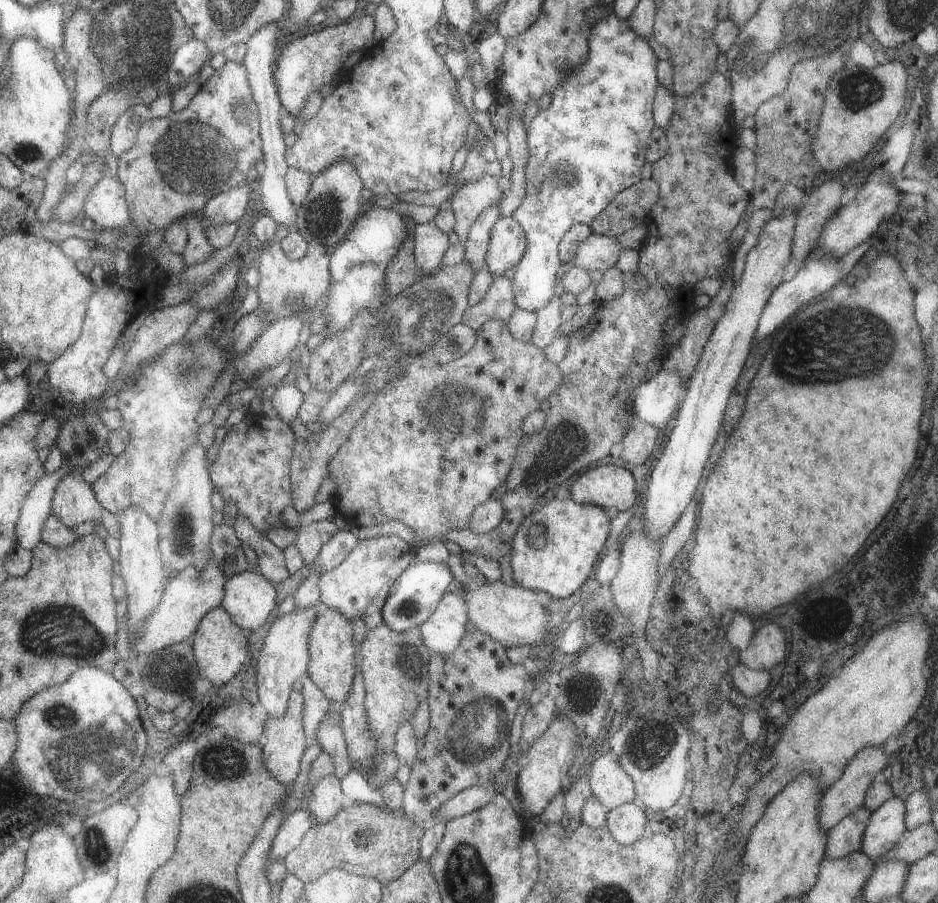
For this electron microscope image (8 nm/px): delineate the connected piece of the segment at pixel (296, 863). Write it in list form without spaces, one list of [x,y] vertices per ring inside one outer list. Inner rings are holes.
[[[347,802],[333,820],[325,824],[315,824],[299,842],[299,846],[283,858],[287,876],[293,874],[303,884],[317,880],[327,870],[345,870],[357,876],[375,878],[381,886],[393,882],[401,876],[419,856],[419,840],[425,832],[421,822],[415,822],[401,814],[391,814],[387,808],[365,804],[365,802]]]

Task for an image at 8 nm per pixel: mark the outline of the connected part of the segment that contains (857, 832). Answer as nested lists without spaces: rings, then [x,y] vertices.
[[[861,806],[853,810],[851,814],[847,814],[843,820],[839,820],[827,832],[825,860],[839,860],[839,858],[847,858],[849,854],[859,852],[869,816],[871,812]]]

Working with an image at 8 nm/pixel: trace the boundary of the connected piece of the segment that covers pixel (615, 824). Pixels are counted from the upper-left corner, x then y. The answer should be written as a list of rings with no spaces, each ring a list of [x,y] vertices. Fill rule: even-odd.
[[[635,800],[621,804],[607,812],[605,826],[615,842],[619,842],[623,846],[631,844],[643,836],[643,828],[647,826],[645,808],[641,804],[637,804]]]

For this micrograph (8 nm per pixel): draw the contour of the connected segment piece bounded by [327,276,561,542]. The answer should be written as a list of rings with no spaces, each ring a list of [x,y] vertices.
[[[495,276],[495,280],[491,282],[487,294],[475,306],[469,306],[463,312],[461,324],[467,324],[469,328],[473,328],[475,330],[475,338],[477,338],[475,344],[471,346],[471,350],[463,354],[463,358],[457,358],[457,360],[453,360],[449,364],[439,364],[435,360],[429,360],[425,354],[415,354],[409,360],[409,364],[403,366],[403,370],[395,378],[391,378],[379,392],[375,392],[375,398],[369,404],[367,412],[357,420],[357,424],[353,426],[353,432],[349,434],[345,444],[337,450],[337,454],[327,464],[327,474],[331,474],[333,480],[335,480],[335,512],[349,526],[375,526],[375,524],[387,524],[391,520],[399,520],[407,528],[413,530],[415,540],[427,536],[433,542],[439,542],[435,538],[441,538],[441,534],[447,534],[449,530],[465,528],[469,518],[471,518],[471,512],[475,510],[475,506],[487,502],[491,492],[497,490],[507,480],[507,474],[511,470],[517,444],[523,438],[523,428],[521,428],[523,426],[523,418],[527,414],[535,412],[539,408],[541,400],[547,400],[557,390],[557,386],[561,382],[561,372],[557,370],[557,364],[549,362],[541,348],[533,346],[529,340],[521,342],[521,340],[513,338],[511,332],[507,330],[507,320],[511,318],[515,308],[517,306],[515,306],[515,294],[513,294],[511,280],[507,280],[505,276]]]

